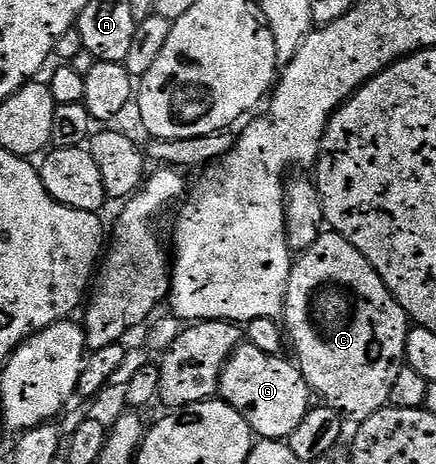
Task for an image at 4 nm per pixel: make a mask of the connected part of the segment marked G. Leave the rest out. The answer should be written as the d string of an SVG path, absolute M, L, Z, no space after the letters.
M241 344L228 358L220 377L219 397L246 420L253 435L260 440L287 440L306 420L314 394L295 361L278 354L258 352L258 348Z

